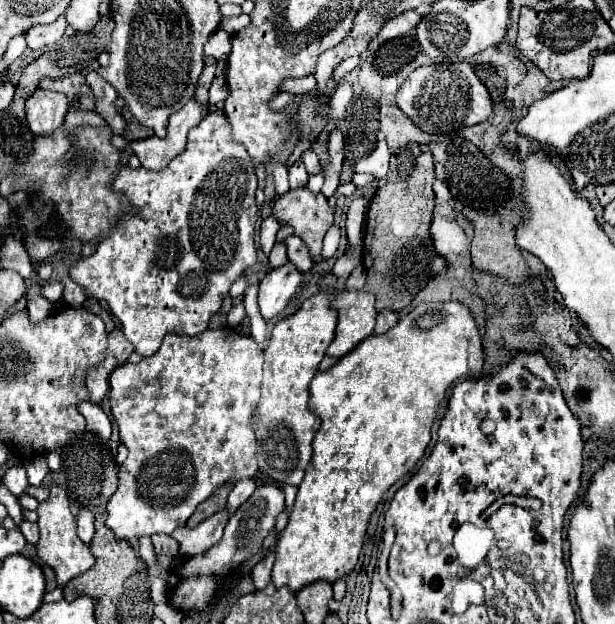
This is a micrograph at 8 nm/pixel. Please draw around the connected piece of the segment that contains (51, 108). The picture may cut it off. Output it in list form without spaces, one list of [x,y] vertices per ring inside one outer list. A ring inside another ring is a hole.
[[[36,90],[26,100],[26,118],[34,136],[46,136],[58,130],[68,112],[68,100],[60,92]]]

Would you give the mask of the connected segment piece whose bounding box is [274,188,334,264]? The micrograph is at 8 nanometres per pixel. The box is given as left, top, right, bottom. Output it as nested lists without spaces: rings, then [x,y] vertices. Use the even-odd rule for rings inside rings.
[[[306,188],[300,190],[290,190],[284,196],[278,196],[274,202],[274,216],[278,218],[278,222],[286,222],[288,226],[294,228],[294,234],[302,238],[302,242],[308,246],[310,250],[310,258],[314,264],[318,264],[322,260],[322,240],[324,234],[328,232],[328,228],[334,224],[334,214],[326,202],[326,198],[322,194],[310,194]]]

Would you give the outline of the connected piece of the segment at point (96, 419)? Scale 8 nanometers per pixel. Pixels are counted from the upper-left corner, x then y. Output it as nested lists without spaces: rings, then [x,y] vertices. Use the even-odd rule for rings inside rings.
[[[88,400],[78,402],[78,412],[86,418],[86,428],[108,442],[112,434],[112,426],[110,426],[110,418],[106,416],[106,412]]]

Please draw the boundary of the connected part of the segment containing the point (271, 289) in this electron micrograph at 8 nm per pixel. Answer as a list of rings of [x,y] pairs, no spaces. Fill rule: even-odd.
[[[290,260],[270,270],[262,278],[258,292],[258,306],[264,320],[270,320],[276,314],[280,314],[300,284],[302,284],[302,272]]]

